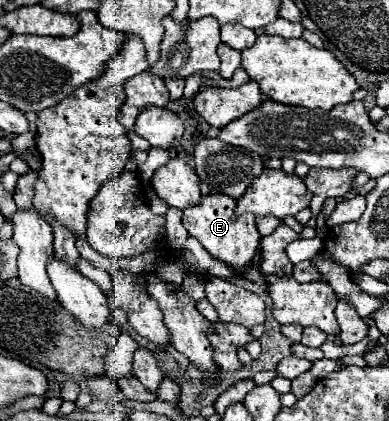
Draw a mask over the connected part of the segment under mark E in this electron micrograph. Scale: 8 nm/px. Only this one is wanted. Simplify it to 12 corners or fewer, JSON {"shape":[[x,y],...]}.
{"shape":[[226,194],[202,196],[182,224],[238,276],[260,246],[254,216]]}

